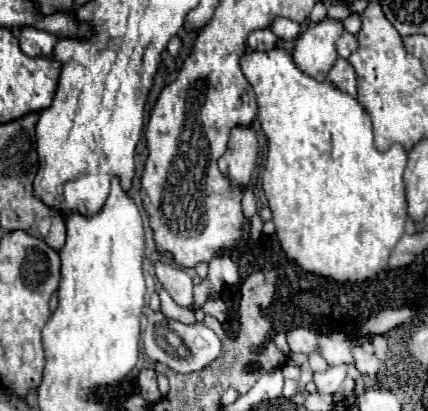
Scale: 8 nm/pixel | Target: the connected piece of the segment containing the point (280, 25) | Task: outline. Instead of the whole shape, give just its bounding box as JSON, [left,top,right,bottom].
[270,18,300,40]

